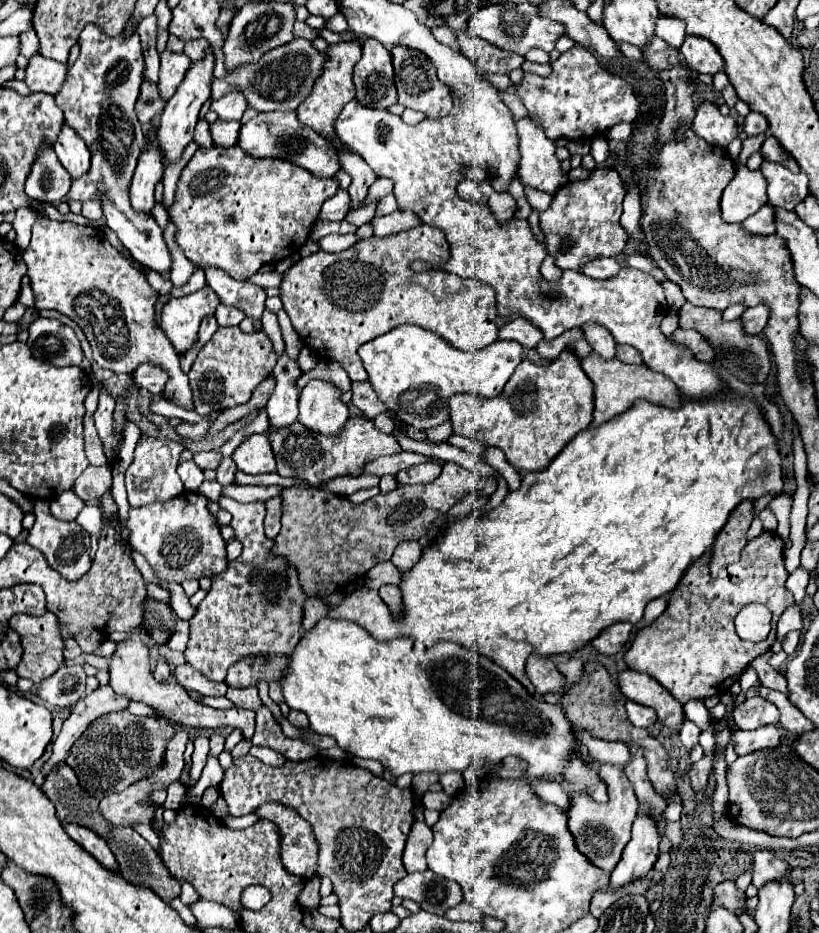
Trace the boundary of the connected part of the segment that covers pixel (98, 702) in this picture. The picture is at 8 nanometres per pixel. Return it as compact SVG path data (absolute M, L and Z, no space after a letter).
M110 685L106 687L98 687L96 691L92 691L90 695L86 695L80 703L76 703L72 707L70 717L64 721L64 727L58 735L58 739L52 743L52 755L50 759L44 763L42 775L50 775L56 767L60 767L60 763L66 761L70 747L74 745L74 741L84 733L84 729L100 715L110 713L110 711L122 711L126 709L130 703L128 697L116 695L112 691Z

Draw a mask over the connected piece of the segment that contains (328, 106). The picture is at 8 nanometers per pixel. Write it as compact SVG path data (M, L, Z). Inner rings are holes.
M342 41L342 43L334 43L326 49L326 61L322 67L322 73L316 79L312 93L296 109L296 115L304 125L312 127L320 135L336 137L336 133L332 129L332 121L336 121L336 113L340 113L340 109L348 103L348 99L354 97L352 69L358 63L360 55L362 55L362 43L360 41Z

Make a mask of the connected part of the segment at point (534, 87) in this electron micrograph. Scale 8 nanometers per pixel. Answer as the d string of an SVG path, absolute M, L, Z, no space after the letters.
M574 45L570 51L552 61L552 73L546 77L526 71L516 93L530 111L530 119L552 141L568 137L590 139L602 135L616 123L632 123L638 117L640 107L634 85L604 71L598 61L580 45Z

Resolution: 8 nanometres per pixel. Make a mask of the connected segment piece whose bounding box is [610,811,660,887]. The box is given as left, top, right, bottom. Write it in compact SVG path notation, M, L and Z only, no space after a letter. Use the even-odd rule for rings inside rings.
M638 811L632 823L632 839L624 847L622 859L612 871L610 885L622 887L626 883L632 883L634 879L644 877L658 859L658 843L660 833L656 819L646 811Z

